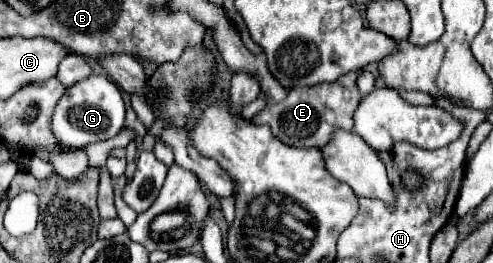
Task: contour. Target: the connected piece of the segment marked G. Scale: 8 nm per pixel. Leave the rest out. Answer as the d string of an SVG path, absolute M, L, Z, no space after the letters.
M90 75L66 89L62 101L54 109L52 131L64 145L84 147L88 143L106 141L118 135L124 129L124 117L124 99L116 83L106 75Z

